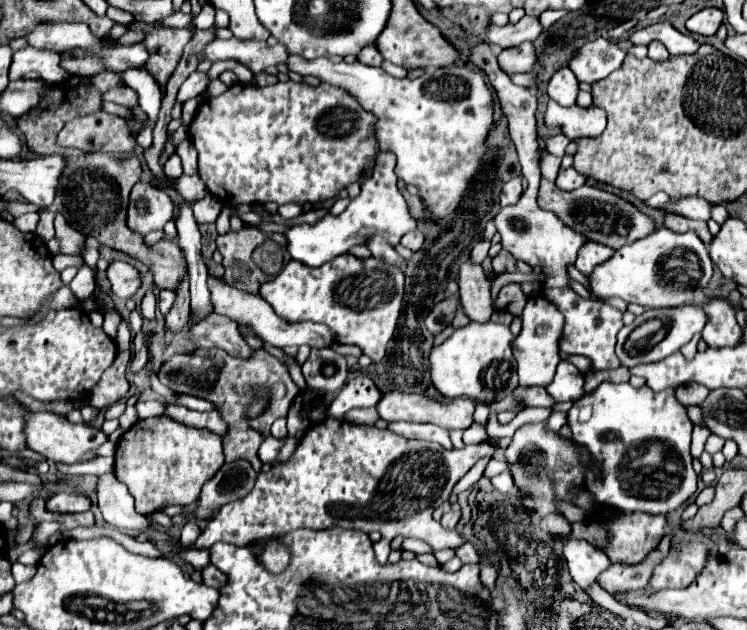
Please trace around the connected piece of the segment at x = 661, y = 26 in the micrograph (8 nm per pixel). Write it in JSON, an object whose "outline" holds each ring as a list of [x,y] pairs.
{"outline":[[[668,20],[646,26],[630,36],[632,44],[650,44],[652,40],[660,40],[670,54],[694,54],[700,48],[700,42],[696,42],[692,36],[678,32]]]}

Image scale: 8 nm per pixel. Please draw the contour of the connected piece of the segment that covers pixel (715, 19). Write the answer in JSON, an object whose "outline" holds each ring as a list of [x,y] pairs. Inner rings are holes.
{"outline":[[[704,8],[700,12],[696,12],[688,22],[686,28],[694,34],[702,34],[702,36],[712,36],[716,34],[716,30],[720,28],[724,18],[724,12],[720,8]]]}

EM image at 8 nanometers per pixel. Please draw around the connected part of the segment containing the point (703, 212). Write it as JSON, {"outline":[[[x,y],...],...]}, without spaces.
{"outline":[[[692,196],[692,198],[686,198],[686,200],[672,200],[664,206],[664,210],[668,212],[678,212],[682,216],[690,216],[694,220],[704,220],[708,222],[710,220],[710,212],[712,212],[712,204],[698,198],[698,196]]]}

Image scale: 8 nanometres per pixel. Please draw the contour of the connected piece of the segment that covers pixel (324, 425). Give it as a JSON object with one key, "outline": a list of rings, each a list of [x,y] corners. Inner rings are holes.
{"outline":[[[326,418],[324,422],[312,424],[304,438],[298,442],[290,460],[274,464],[268,472],[260,472],[254,490],[250,496],[226,504],[218,514],[208,522],[206,530],[192,544],[196,548],[210,548],[216,542],[230,542],[246,546],[252,540],[266,540],[270,536],[284,536],[298,528],[322,530],[322,528],[352,528],[366,534],[380,532],[380,542],[390,542],[394,536],[416,536],[426,540],[434,550],[458,548],[464,544],[462,536],[456,530],[442,528],[440,522],[432,520],[436,506],[448,500],[454,484],[484,456],[494,456],[494,446],[488,442],[464,446],[462,450],[444,450],[440,444],[426,440],[406,440],[404,436],[392,430],[380,430],[376,426],[350,424],[346,420]]]}

